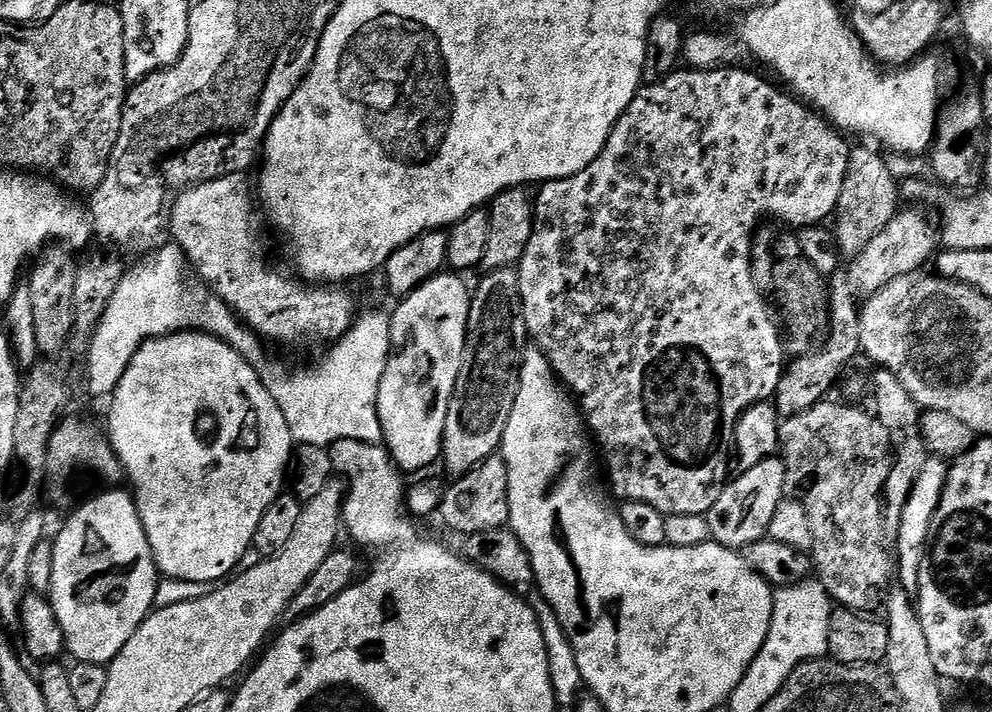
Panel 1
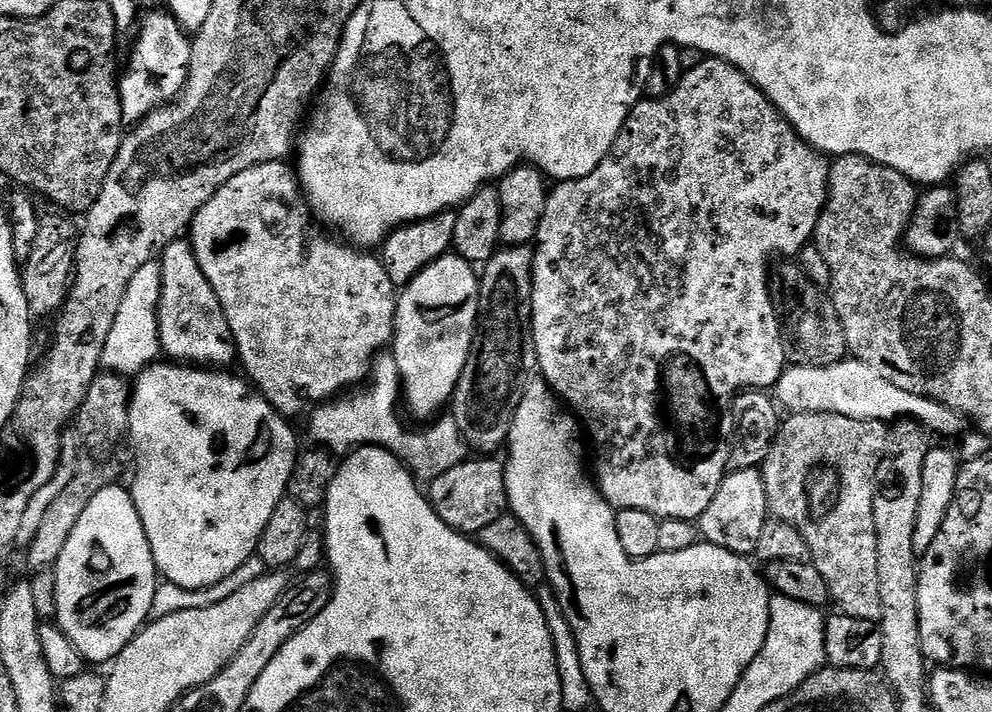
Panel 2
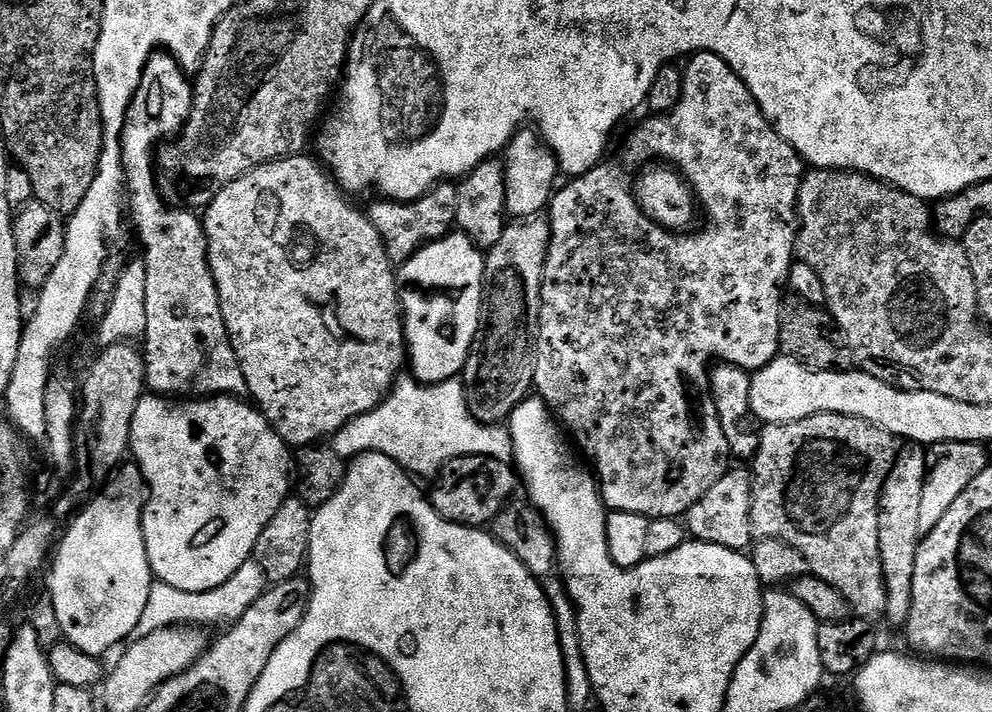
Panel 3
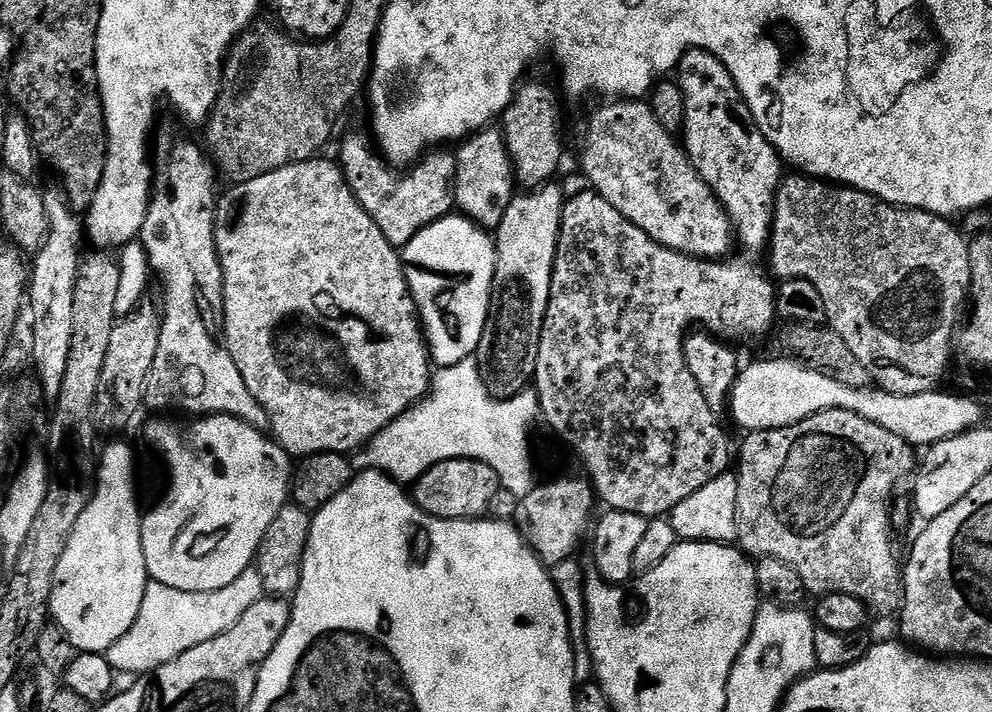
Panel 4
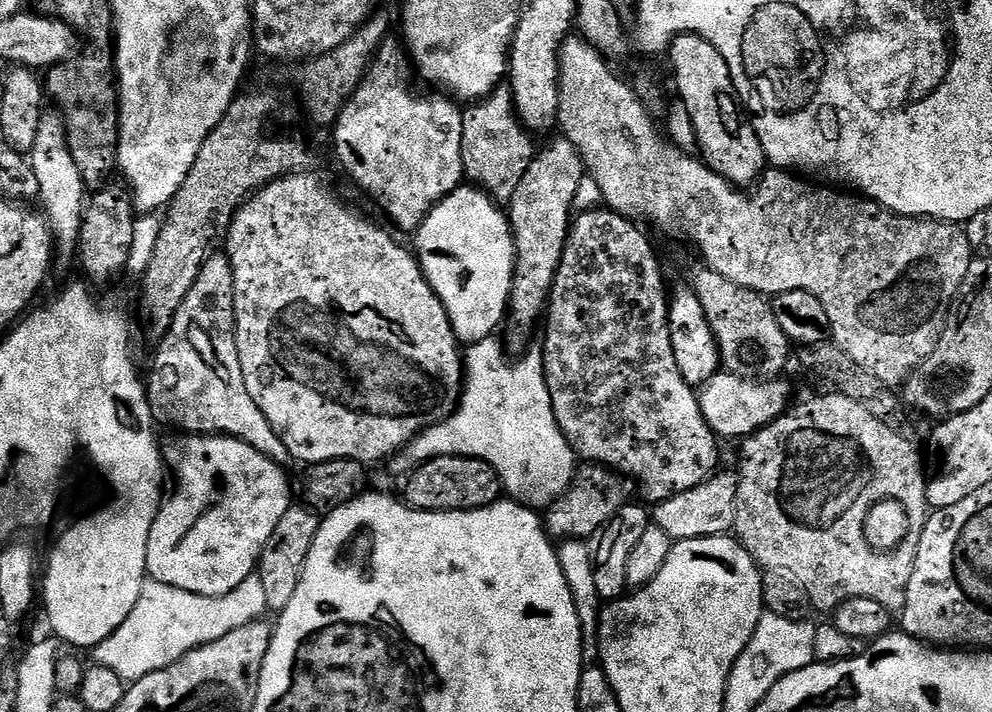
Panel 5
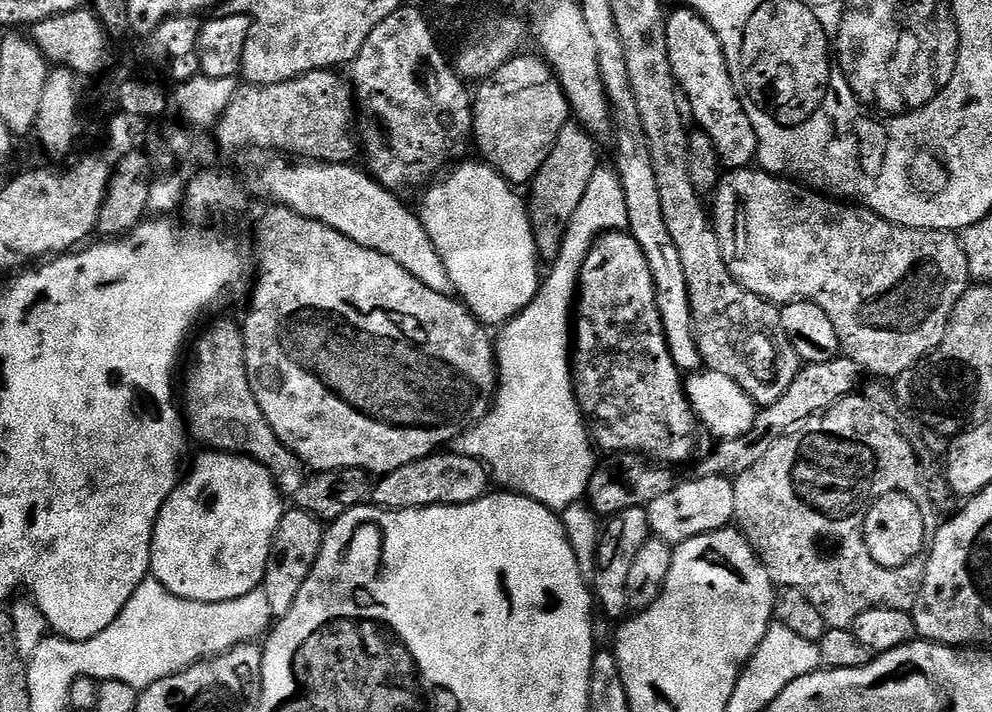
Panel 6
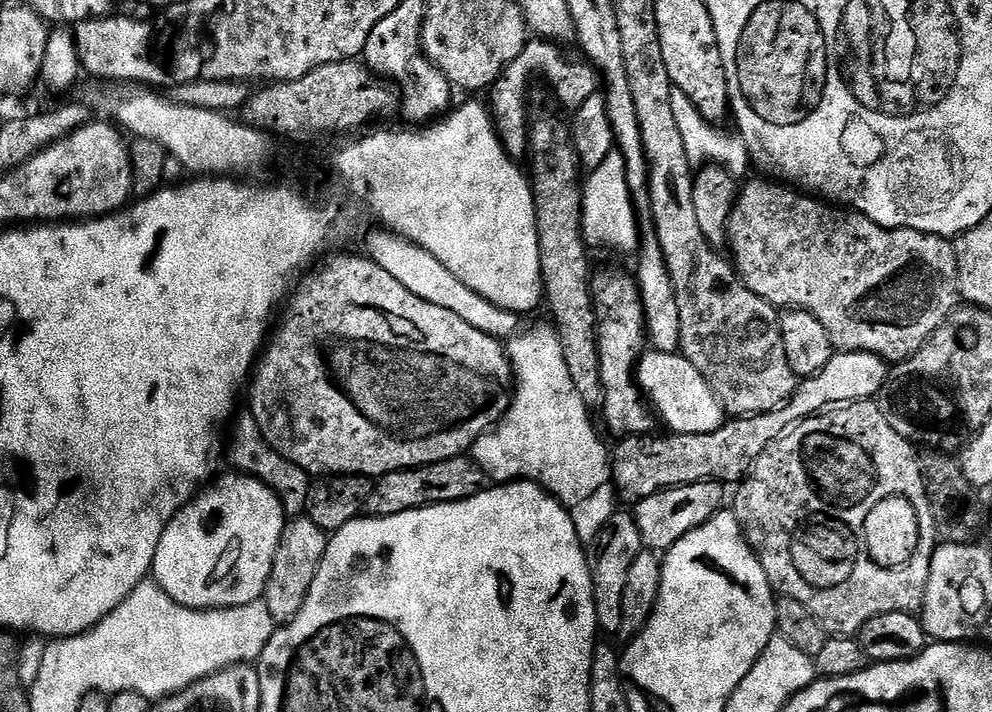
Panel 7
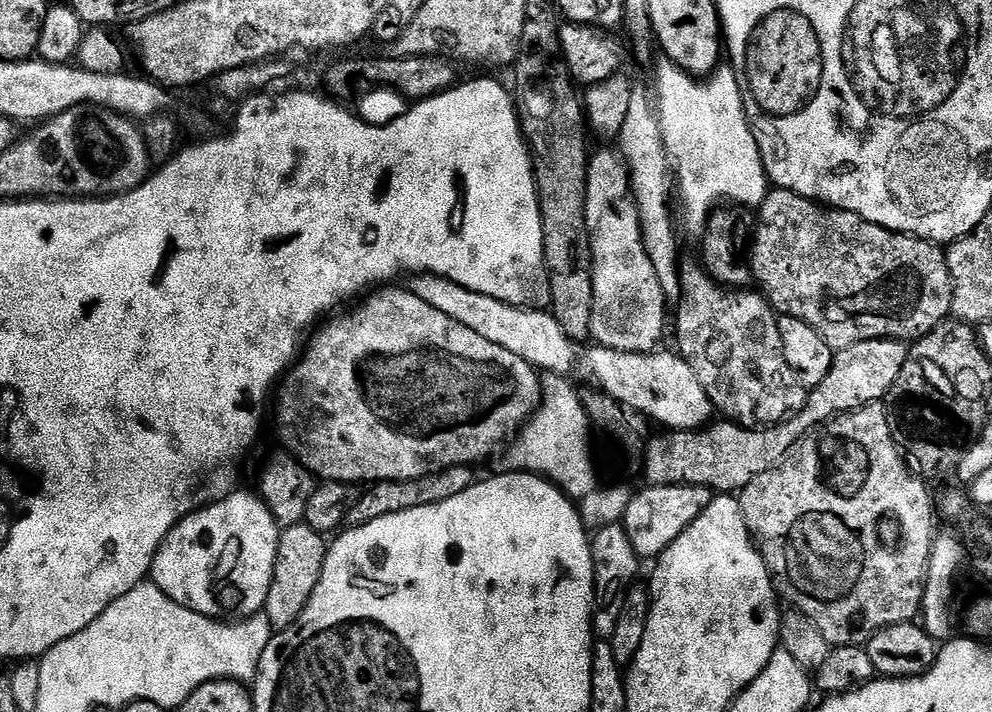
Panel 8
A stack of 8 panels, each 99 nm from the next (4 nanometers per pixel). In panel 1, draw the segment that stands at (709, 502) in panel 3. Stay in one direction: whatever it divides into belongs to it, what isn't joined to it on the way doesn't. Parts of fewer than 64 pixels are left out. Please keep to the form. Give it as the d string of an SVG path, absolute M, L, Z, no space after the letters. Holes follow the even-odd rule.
M780 458L758 462L754 470L746 470L746 474L729 479L721 488L714 506L710 506L708 511L712 540L724 548L743 550L754 542L765 539L770 518L774 518L774 510L778 510L778 502L785 499L785 496L786 473L784 461Z

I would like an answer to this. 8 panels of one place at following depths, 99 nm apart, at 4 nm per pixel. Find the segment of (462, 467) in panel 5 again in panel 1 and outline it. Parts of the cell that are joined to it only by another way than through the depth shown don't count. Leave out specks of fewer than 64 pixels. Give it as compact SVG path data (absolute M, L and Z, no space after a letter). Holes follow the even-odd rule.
M503 455L486 458L477 468L470 470L470 474L453 479L451 483L445 487L438 509L438 516L444 519L446 527L470 537L476 532L502 528L509 523L508 467Z

